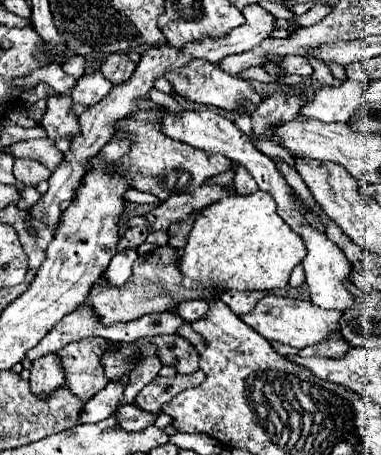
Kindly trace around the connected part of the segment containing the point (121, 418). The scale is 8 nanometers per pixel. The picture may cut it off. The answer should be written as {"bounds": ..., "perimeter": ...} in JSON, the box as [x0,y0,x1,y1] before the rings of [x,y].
{"bounds":[117,404,155,432],"perimeter":[[[123,404],[117,408],[117,424],[119,428],[131,432],[139,432],[143,430],[145,426],[151,426],[155,422],[155,414],[149,414],[149,412],[143,412],[141,408],[133,406],[133,404]]]}

